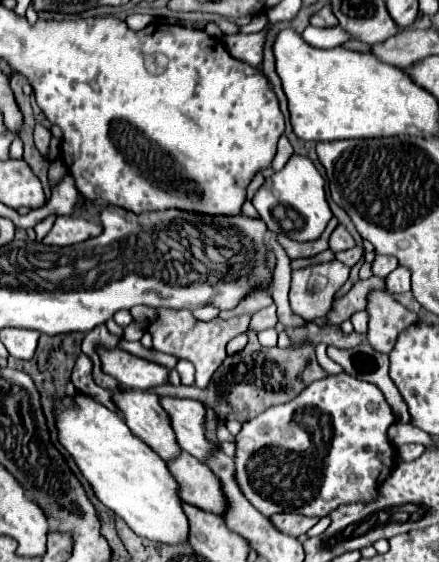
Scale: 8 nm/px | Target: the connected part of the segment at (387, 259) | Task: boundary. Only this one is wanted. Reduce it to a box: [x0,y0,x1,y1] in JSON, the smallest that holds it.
[372,256,398,278]

